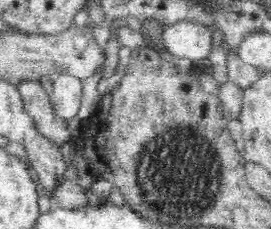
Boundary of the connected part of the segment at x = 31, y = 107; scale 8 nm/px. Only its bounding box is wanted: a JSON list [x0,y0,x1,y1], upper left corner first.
[17,81,71,145]

